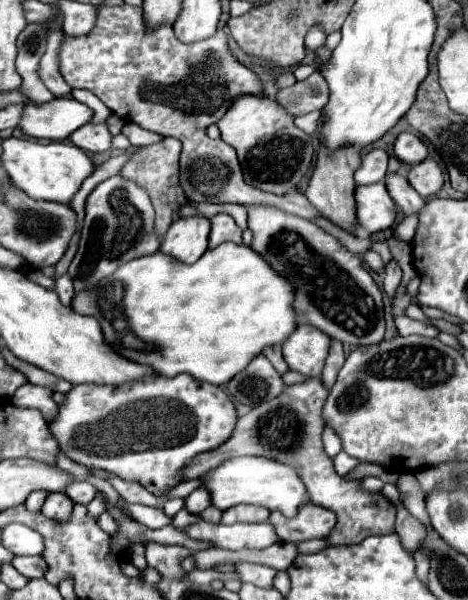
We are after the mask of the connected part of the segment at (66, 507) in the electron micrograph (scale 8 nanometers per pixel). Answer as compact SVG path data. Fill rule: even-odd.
M50 493L46 503L42 505L42 513L48 519L54 519L60 523L66 523L70 519L72 509L74 509L74 503L64 493Z

